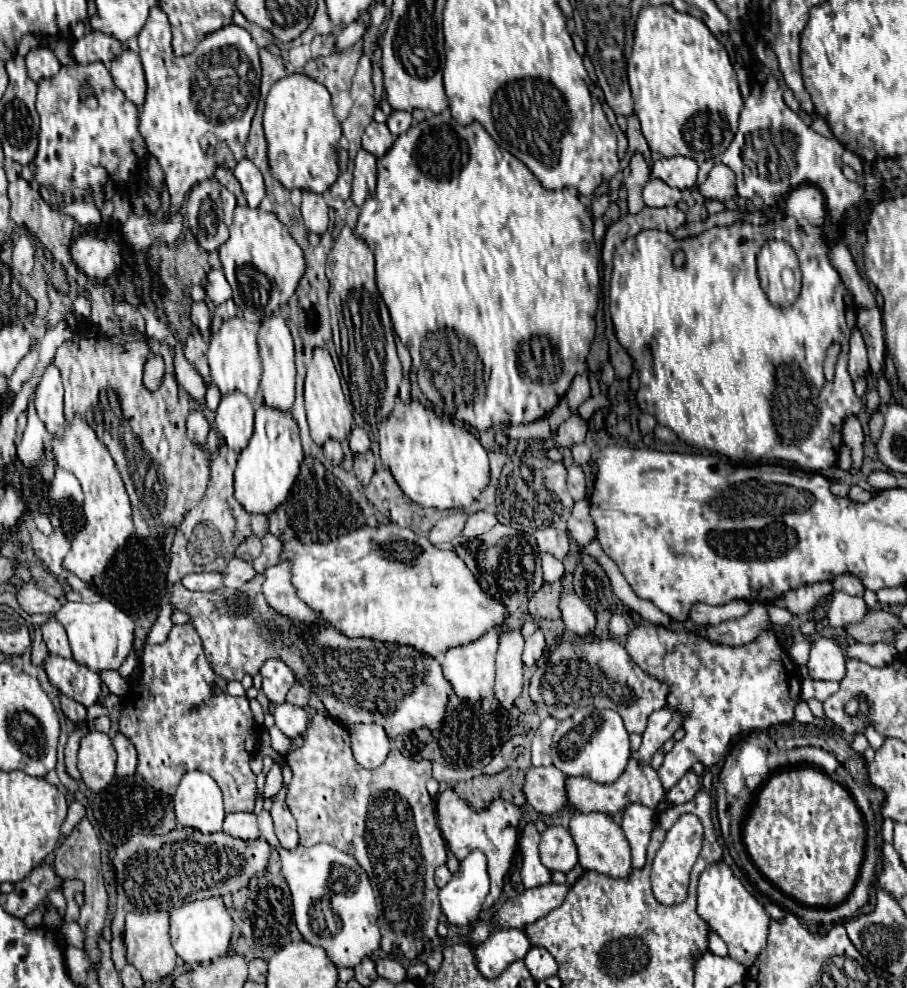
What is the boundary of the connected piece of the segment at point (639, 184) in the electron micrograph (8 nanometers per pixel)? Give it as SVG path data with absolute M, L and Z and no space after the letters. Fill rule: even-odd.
M633 154L629 166L623 170L623 184L629 194L629 214L637 214L645 208L645 202L641 198L641 192L649 178L649 164L643 160L641 154Z

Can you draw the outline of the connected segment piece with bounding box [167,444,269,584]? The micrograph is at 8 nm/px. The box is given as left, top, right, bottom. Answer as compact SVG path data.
M225 444L219 446L217 456L211 458L209 470L209 486L203 500L185 514L183 522L177 526L173 546L171 546L171 562L167 572L167 582L179 582L189 572L209 572L217 570L223 572L225 560L231 558L237 546L247 536L261 538L269 528L269 514L249 514L245 508L235 500L233 494L233 472L237 466L237 452L229 450Z

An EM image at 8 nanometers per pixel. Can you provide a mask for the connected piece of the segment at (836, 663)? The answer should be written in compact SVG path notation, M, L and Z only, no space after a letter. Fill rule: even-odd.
M815 638L811 642L811 656L807 668L813 680L841 682L845 676L845 656L839 644L831 638Z

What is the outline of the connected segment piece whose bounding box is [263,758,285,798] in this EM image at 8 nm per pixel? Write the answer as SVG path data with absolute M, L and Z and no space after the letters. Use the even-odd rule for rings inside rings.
M283 758L281 762L275 762L273 768L271 768L271 772L267 774L265 790L263 790L265 798L273 798L273 796L277 796L279 790L283 788L283 778L281 778L281 770L283 770L283 766L285 766L285 758Z

